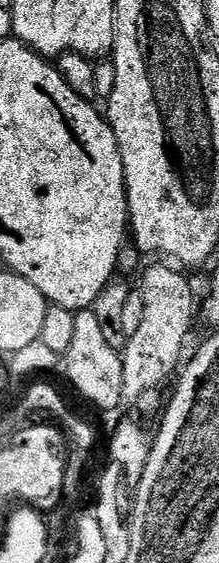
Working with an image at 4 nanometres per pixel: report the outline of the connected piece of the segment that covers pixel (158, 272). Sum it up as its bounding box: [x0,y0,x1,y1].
[122,263,198,401]

